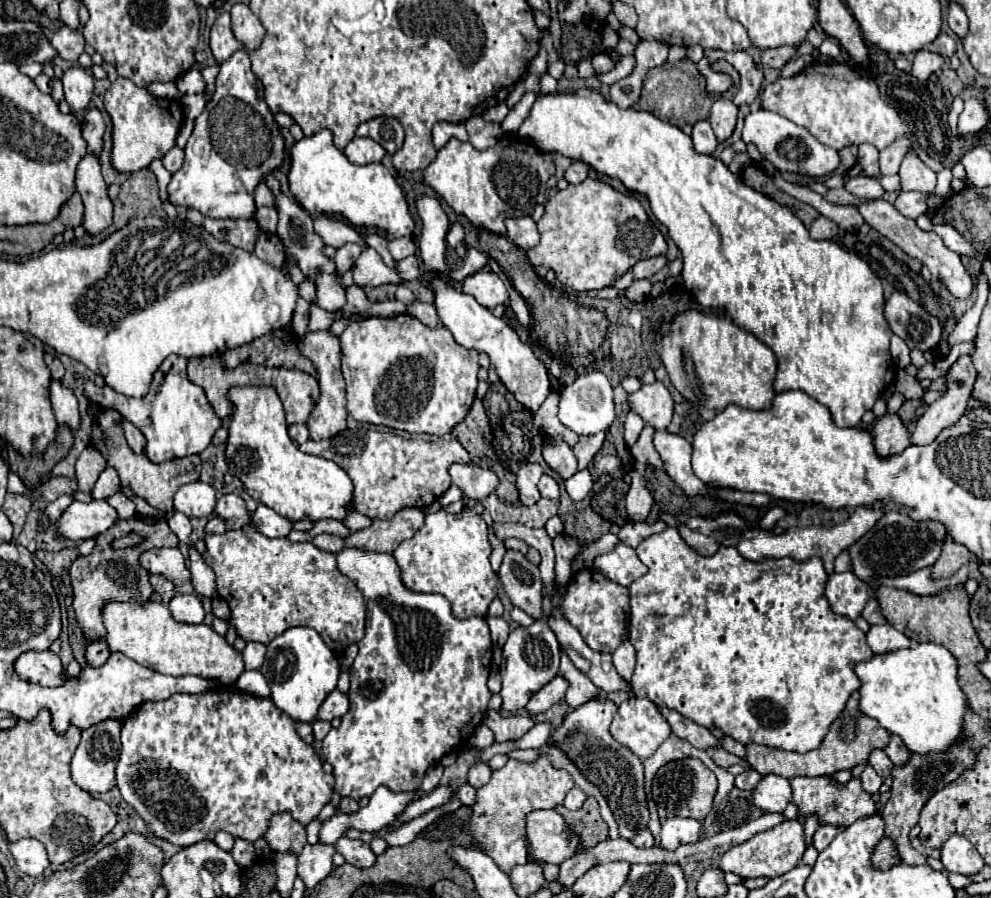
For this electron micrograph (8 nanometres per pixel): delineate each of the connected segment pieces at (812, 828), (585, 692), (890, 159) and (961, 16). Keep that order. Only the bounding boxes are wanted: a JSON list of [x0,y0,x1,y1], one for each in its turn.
[[804,814,818,846],[560,650,598,708],[880,140,906,174],[948,2,968,38]]

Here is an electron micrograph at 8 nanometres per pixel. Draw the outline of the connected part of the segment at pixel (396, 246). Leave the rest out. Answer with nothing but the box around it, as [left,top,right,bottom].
[388,238,416,260]

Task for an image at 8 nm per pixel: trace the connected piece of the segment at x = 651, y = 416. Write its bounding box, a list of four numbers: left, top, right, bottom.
[628,382,674,430]

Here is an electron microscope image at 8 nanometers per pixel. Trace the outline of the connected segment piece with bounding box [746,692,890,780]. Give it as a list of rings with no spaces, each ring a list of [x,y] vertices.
[[[854,692],[842,712],[842,730],[840,730],[840,738],[842,742],[838,742],[838,720],[830,726],[830,732],[826,734],[824,742],[820,744],[820,748],[800,754],[800,752],[786,752],[786,750],[778,750],[778,748],[768,748],[768,746],[760,746],[760,744],[748,744],[748,756],[746,760],[750,762],[750,766],[764,774],[778,774],[784,778],[796,778],[796,776],[832,776],[838,770],[852,770],[858,764],[866,764],[868,756],[874,748],[886,748],[890,734],[878,726],[876,720],[864,716],[858,708],[858,700],[860,694]]]

